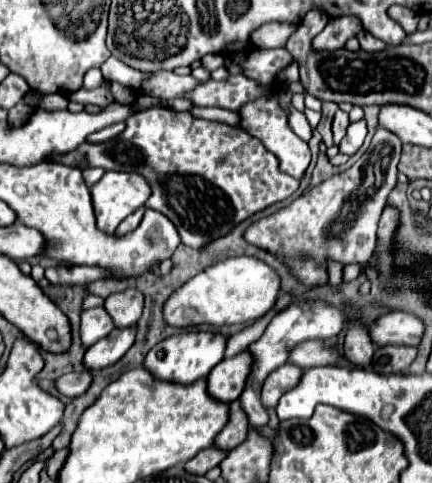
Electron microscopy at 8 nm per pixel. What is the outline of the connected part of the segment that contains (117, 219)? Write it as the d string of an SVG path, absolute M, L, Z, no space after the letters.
M107 172L91 186L95 224L101 232L113 234L115 228L151 196L147 180L139 174Z

